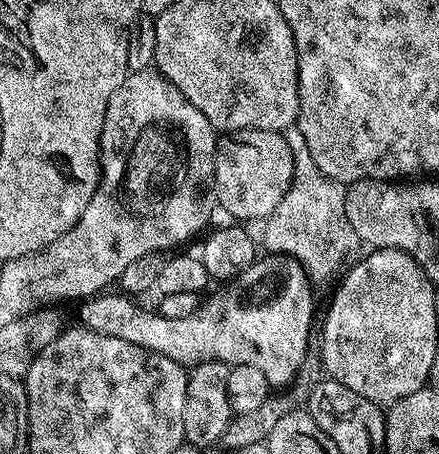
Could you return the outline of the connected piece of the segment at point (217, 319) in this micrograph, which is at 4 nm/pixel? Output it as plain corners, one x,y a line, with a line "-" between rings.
268,253
257,256
255,263
246,267
242,275
221,284
217,293
209,292
200,305
194,311
190,311
190,315
182,315
180,319
164,318
151,308
139,309
132,302
135,300
124,295
118,297
112,293
114,291
89,300
82,317
83,324
89,329
102,335
114,335
114,339
126,339
126,343
138,343
138,347
149,349
158,355
166,355
166,359
174,359
174,363
179,365
191,367
207,361
220,361
229,367
258,367
258,371
266,375
269,386
287,386
299,372
308,355
308,332
312,329
312,288
313,282
304,269
303,262
298,258
286,253

